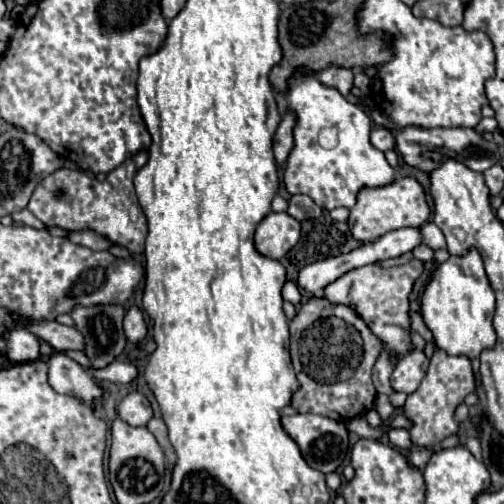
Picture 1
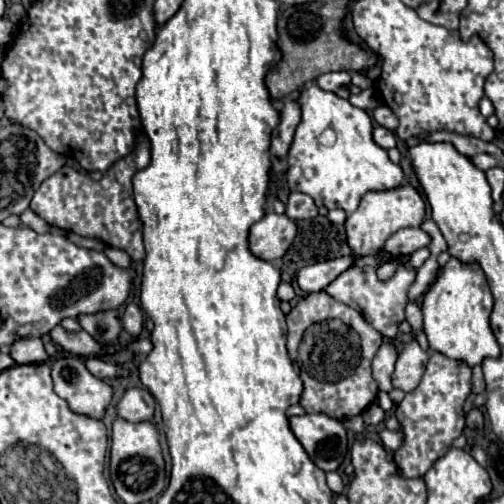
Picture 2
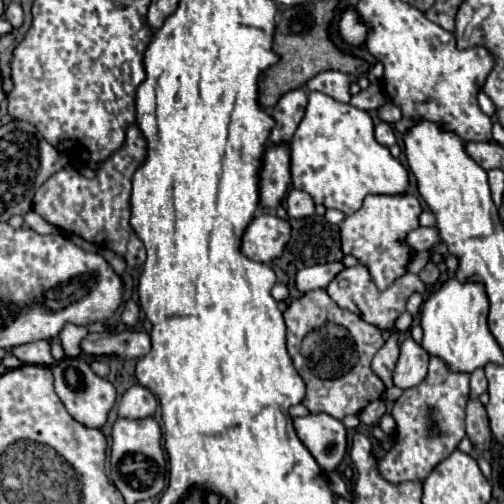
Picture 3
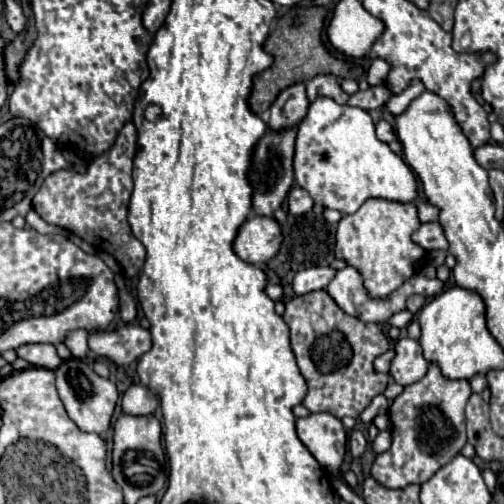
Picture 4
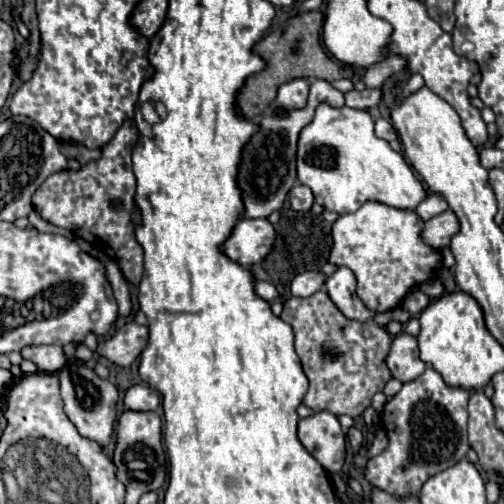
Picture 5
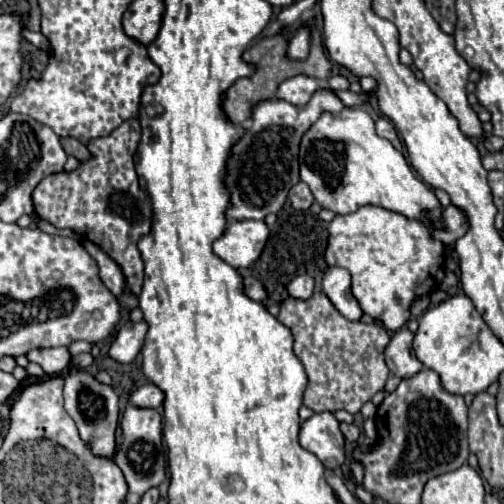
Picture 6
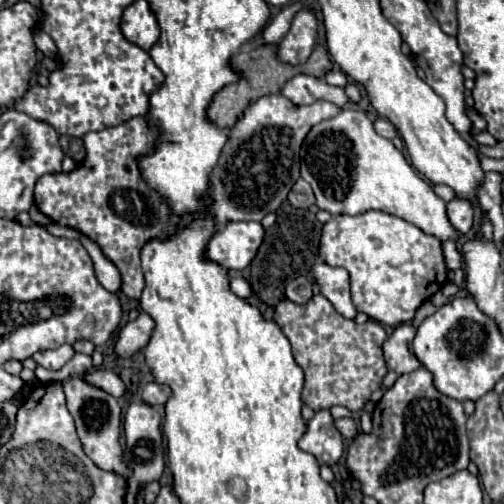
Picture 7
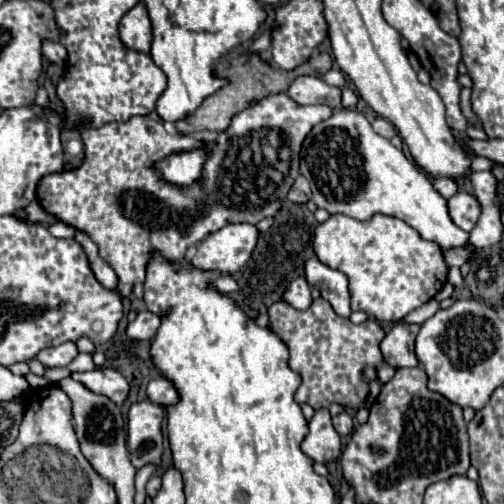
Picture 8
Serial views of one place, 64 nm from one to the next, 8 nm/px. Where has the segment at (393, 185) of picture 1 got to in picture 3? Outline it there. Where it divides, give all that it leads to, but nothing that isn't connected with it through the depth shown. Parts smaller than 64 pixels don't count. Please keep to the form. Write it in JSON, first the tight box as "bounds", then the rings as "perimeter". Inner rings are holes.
{"bounds":[340,192,422,290],"perimeter":[[[406,192],[406,194],[370,194],[364,198],[364,204],[358,212],[350,214],[342,226],[340,226],[340,236],[342,236],[342,252],[358,256],[358,260],[368,266],[376,286],[380,290],[388,288],[400,274],[406,272],[406,264],[412,256],[408,248],[404,248],[404,242],[400,242],[400,236],[404,232],[418,228],[418,218],[422,214],[420,200]]]}

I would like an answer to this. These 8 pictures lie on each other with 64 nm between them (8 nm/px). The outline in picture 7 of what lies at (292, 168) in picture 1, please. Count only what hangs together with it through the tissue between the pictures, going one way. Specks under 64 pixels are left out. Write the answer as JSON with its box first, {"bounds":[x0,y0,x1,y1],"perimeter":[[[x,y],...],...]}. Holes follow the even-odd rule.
{"bounds":[302,108,458,242],"perimeter":[[[342,108],[338,116],[318,122],[302,144],[302,178],[312,186],[316,204],[330,214],[362,214],[382,210],[408,220],[420,230],[444,240],[458,242],[456,230],[448,224],[446,202],[406,162],[394,144],[374,132],[374,124],[360,110]]]}

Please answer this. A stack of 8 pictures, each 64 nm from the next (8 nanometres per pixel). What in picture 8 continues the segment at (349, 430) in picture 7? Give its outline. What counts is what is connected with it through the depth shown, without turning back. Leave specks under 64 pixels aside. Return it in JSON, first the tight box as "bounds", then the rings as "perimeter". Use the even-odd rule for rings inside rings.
{"bounds":[332,412,354,436],"perimeter":[[[342,412],[342,414],[334,416],[332,422],[334,422],[336,432],[342,434],[342,436],[348,436],[348,434],[354,430],[354,420],[352,420],[352,416],[350,416],[348,412]]]}

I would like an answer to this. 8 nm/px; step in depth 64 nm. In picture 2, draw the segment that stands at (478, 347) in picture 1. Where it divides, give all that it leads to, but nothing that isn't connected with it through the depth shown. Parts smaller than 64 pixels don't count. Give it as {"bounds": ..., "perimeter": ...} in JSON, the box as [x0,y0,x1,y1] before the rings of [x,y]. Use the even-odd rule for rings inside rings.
{"bounds":[422,258,500,366],"perimeter":[[[450,258],[422,300],[424,332],[430,348],[448,358],[464,360],[468,366],[476,366],[488,356],[498,356],[500,346],[490,328],[492,306],[492,292],[480,264],[464,264],[458,258]]]}

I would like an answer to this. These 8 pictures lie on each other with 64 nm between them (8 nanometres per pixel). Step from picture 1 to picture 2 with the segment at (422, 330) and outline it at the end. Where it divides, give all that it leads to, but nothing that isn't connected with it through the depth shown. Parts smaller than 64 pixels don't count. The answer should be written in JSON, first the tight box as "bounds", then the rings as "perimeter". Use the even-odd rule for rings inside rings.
{"bounds":[406,304,422,332],"perimeter":[[[408,304],[406,306],[406,320],[416,332],[422,332],[422,312],[420,312],[418,304]]]}

